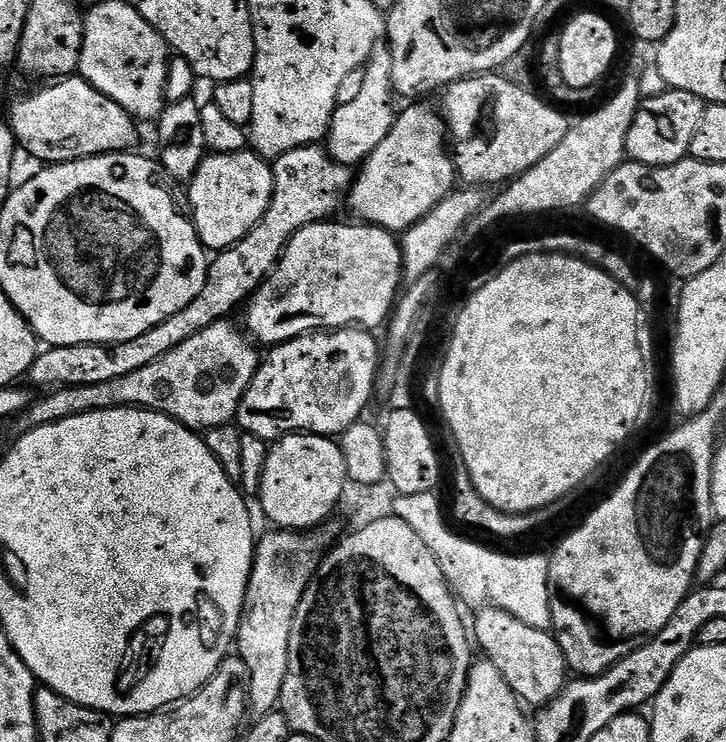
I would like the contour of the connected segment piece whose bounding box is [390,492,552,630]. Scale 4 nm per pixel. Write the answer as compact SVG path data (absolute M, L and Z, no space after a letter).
M436 492L397 495L390 512L391 515L402 518L402 522L411 526L414 534L418 534L418 538L422 538L422 542L430 546L430 554L438 558L438 566L442 566L442 574L447 578L453 593L465 605L491 606L526 622L526 626L541 630L551 629L548 556L507 556L504 552L483 548L472 540L463 540L458 533L448 529L438 497Z

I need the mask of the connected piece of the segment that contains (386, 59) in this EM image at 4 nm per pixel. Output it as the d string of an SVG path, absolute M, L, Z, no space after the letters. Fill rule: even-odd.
M381 42L376 45L376 51L364 68L364 73L366 83L362 86L362 94L358 94L351 102L337 104L332 115L326 147L337 164L363 164L370 154L374 154L374 150L378 150L378 146L382 146L398 115L398 97L396 89L392 87L392 59L387 43Z

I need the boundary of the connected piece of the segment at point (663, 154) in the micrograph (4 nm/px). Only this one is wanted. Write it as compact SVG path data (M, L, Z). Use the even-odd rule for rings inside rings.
M665 90L649 100L641 99L626 134L627 159L651 168L665 168L685 159L690 142L694 142L694 130L698 130L698 122L702 122L705 103L694 94L675 90Z

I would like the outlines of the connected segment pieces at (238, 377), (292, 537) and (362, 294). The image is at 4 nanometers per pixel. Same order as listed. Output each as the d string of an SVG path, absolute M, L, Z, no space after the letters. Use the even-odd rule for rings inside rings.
M231 319L214 322L214 326L206 326L206 330L194 334L194 338L186 338L182 346L174 346L170 354L162 354L162 358L122 378L97 382L94 386L70 386L45 391L41 400L33 399L28 410L11 421L13 437L22 437L66 418L78 418L78 414L115 408L144 408L148 412L157 412L197 434L233 423L242 398L260 368L262 352L241 325L240 329L232 323Z
M324 530L271 531L255 541L244 614L234 641L235 651L248 671L246 704L253 717L265 716L279 705L282 682L286 682L294 614L326 555L326 549L333 543L330 533L320 532Z
M336 222L311 224L294 233L288 245L284 247L284 252L280 255L280 260L275 268L273 268L272 275L260 285L259 290L252 295L252 299L247 301L248 324L246 323L246 328L253 341L259 342L261 345L275 346L284 344L287 340L293 340L299 336L306 336L309 332L323 332L325 330L351 328L353 326L359 326L365 330L376 330L380 323L381 327L391 317L392 310L396 307L396 301L402 292L402 277L404 275L404 259L400 253L400 240L393 233L386 231L385 228L365 226L360 222L351 222L352 224L332 223Z

